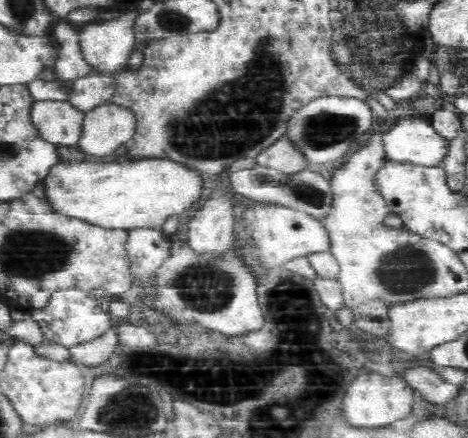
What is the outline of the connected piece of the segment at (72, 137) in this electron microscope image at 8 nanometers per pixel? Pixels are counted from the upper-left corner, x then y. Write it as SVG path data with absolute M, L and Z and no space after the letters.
M32 101L30 106L30 120L40 139L56 149L80 145L84 117L86 111L69 101Z

